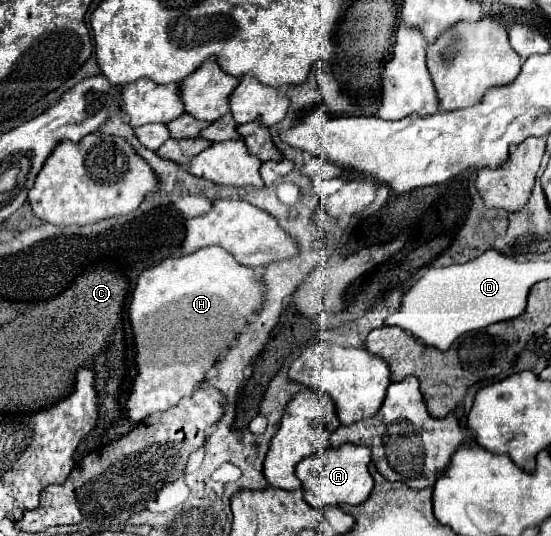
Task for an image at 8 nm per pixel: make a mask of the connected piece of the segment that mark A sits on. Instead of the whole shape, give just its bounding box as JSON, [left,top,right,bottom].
[296,444,374,508]

